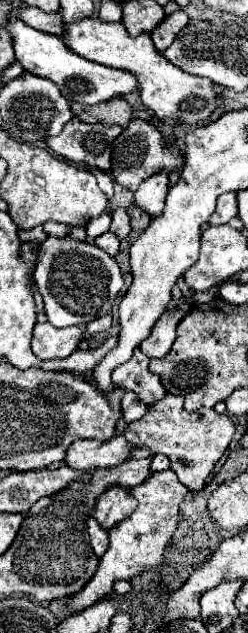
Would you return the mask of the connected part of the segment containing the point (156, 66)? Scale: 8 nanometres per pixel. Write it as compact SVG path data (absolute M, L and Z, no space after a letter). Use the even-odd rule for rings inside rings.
M83 19L81 23L71 23L67 25L67 33L63 37L65 45L75 51L77 55L99 63L107 67L117 67L131 71L139 79L139 93L141 101L155 111L155 115L161 117L171 117L159 125L159 131L173 141L173 127L179 123L179 117L209 117L215 111L215 89L213 81L197 75L189 75L175 67L171 61L167 61L153 45L151 33L143 33L139 37L131 37L127 29L123 27L121 21L117 23L103 23L99 19Z

